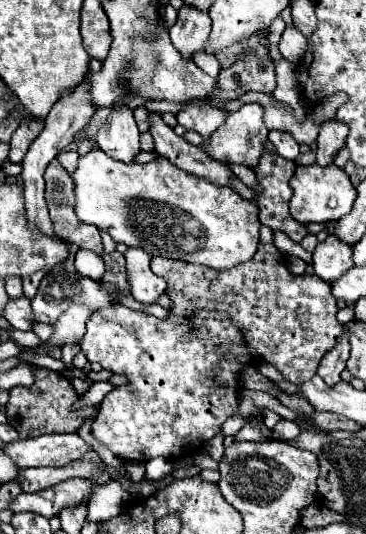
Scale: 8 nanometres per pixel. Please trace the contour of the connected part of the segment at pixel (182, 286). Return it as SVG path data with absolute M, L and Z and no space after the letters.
M261 243L249 263L241 263L229 271L215 271L163 257L153 257L151 269L167 281L167 295L171 299L169 317L157 319L123 305L109 305L93 313L85 339L81 339L87 361L127 377L127 385L115 387L115 391L105 395L93 421L93 437L121 461L145 463L151 457L179 459L191 455L191 451L211 441L229 417L239 415L241 373L247 365L269 363L287 381L301 385L317 373L323 355L343 335L343 325L335 317L339 309L331 285L317 279L317 275L289 273L283 255L273 243Z

